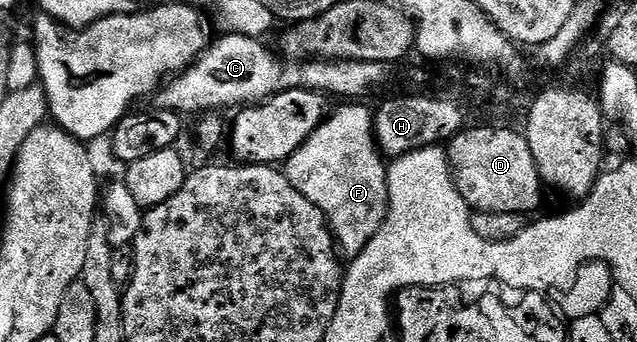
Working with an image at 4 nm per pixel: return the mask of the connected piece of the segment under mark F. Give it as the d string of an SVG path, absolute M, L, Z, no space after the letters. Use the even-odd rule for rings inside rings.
M344 104L341 110L333 109L323 124L308 137L306 144L295 150L282 166L290 184L294 184L294 188L298 188L310 204L323 212L328 227L332 229L332 237L336 239L337 251L348 260L364 251L388 215L388 166L380 147L376 145L373 111L360 105L364 104Z

